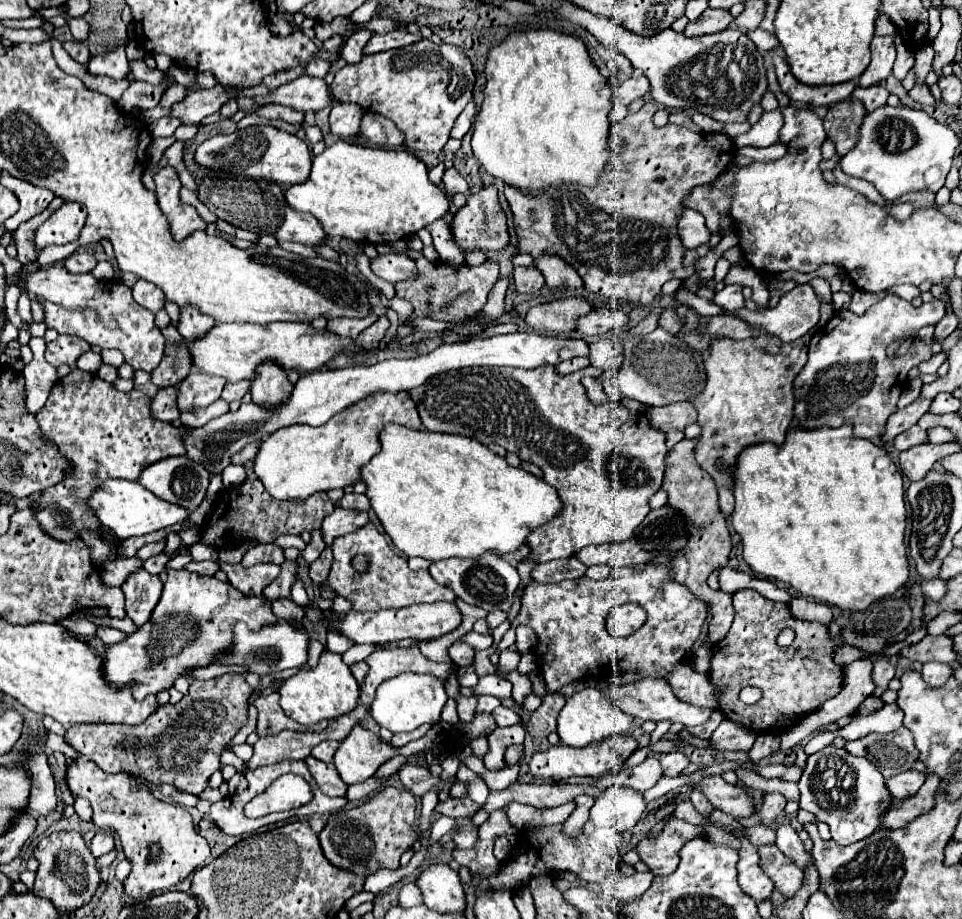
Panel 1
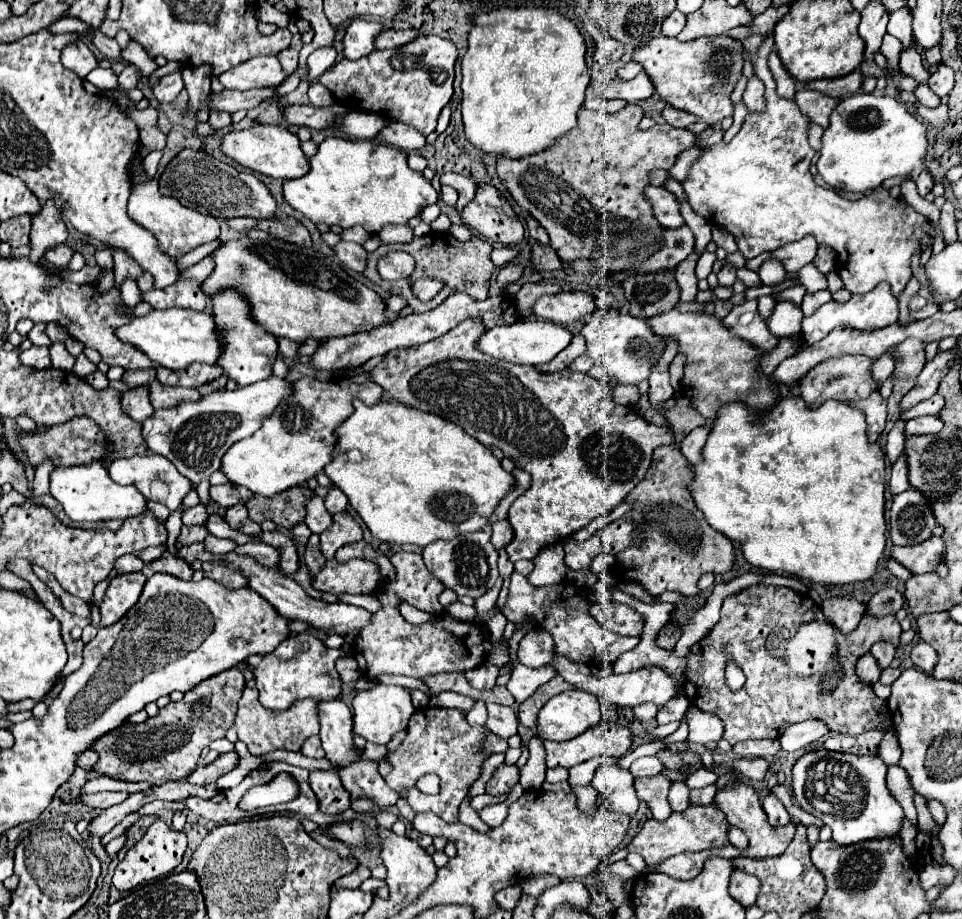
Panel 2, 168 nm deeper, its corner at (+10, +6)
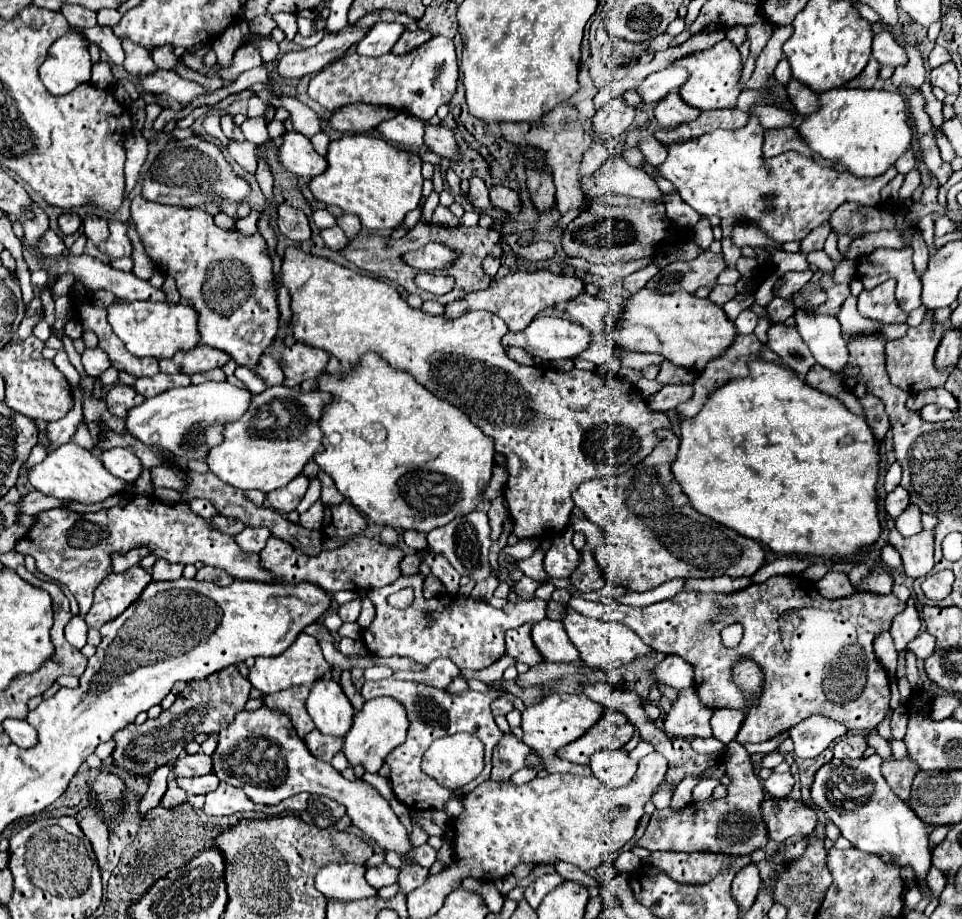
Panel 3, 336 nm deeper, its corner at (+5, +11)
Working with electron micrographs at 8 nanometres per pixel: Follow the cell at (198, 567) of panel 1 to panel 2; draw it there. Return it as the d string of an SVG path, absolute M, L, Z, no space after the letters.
M161 556L157 558L155 562L151 562L147 566L147 570L151 568L151 572L163 572L163 574L171 574L175 578L181 578L181 580L189 580L193 576L193 568L185 562L185 560L179 560L177 556Z

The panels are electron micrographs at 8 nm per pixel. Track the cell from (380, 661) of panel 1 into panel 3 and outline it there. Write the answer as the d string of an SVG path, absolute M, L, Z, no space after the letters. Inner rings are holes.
M424 575L414 577L398 577L394 583L368 591L368 599L376 607L376 617L368 629L362 631L362 639L366 649L378 657L410 657L418 663L430 665L440 657L452 659L460 669L484 669L498 661L504 655L504 633L508 629L520 627L522 623L540 621L546 617L546 601L532 599L532 601L516 601L508 603L504 609L494 609L486 601L476 601L470 597L460 595L444 595L434 599L424 599L422 595L422 579ZM402 589L414 589L414 603L400 611L386 603L388 595Z

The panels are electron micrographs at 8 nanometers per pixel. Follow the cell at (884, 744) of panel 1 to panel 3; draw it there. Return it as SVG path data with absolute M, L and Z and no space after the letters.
M854 733L854 735L848 735L848 737L842 737L836 745L834 745L834 757L838 759L858 759L864 755L868 747L868 741L866 741L866 733Z

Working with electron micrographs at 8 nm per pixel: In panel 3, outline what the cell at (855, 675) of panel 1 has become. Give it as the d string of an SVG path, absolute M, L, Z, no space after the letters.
M884 631L876 641L874 641L874 655L876 655L876 661L888 671L890 677L896 675L896 659L898 659L898 653L894 649L894 643L892 643L892 637L888 631Z

